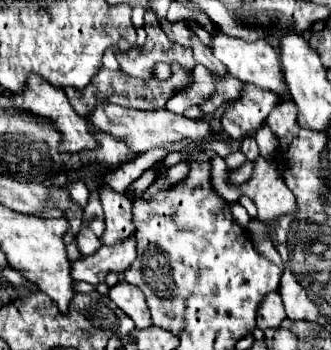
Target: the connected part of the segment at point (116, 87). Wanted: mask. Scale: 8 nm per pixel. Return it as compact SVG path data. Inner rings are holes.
M109 48L103 54L103 66L93 76L93 82L89 82L83 90L65 88L65 94L67 94L73 110L77 110L77 114L81 114L83 118L87 118L89 112L93 112L101 102L113 102L117 106L129 106L129 108L139 108L139 110L157 110L157 108L165 108L167 100L173 96L175 90L183 90L191 84L191 74L193 74L191 70L181 70L181 66L173 66L173 76L165 82L161 82L157 78L149 78L149 80L129 78L129 74L125 74L121 70L113 50Z

